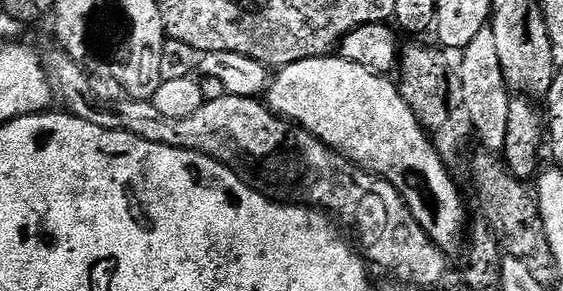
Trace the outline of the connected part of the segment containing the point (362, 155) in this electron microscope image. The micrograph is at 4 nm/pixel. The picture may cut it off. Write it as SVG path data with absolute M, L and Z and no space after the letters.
M332 55L317 59L294 61L279 68L271 76L266 92L268 108L276 115L282 115L291 123L297 123L311 135L318 136L328 147L333 147L340 155L345 155L356 166L364 168L372 175L385 179L404 199L414 221L422 225L424 232L434 241L434 245L445 255L455 256L456 250L466 243L466 223L464 227L464 199L456 188L453 172L441 161L431 139L414 117L410 105L400 96L399 86L391 78L376 75L362 65Z

